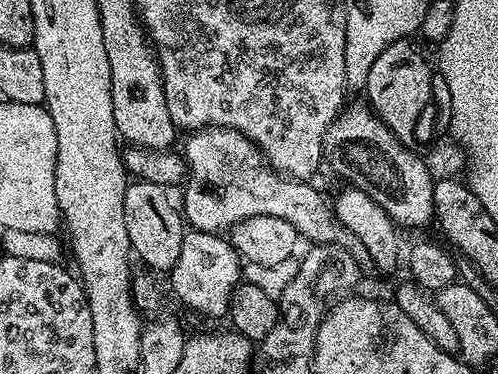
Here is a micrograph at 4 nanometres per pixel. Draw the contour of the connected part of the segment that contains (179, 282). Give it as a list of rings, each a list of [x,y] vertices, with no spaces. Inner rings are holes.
[[[190,229],[183,236],[179,260],[175,261],[173,270],[167,279],[173,285],[173,294],[189,310],[198,310],[209,318],[228,315],[232,294],[242,281],[242,259],[228,237],[207,234],[204,230]]]

